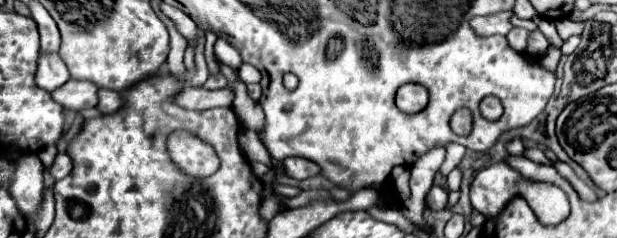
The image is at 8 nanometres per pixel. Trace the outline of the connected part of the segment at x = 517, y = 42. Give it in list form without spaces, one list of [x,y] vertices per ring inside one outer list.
[[[514,27],[506,37],[508,37],[512,49],[516,49],[518,53],[524,53],[526,51],[526,39],[528,39],[528,31],[526,29],[516,29]]]

